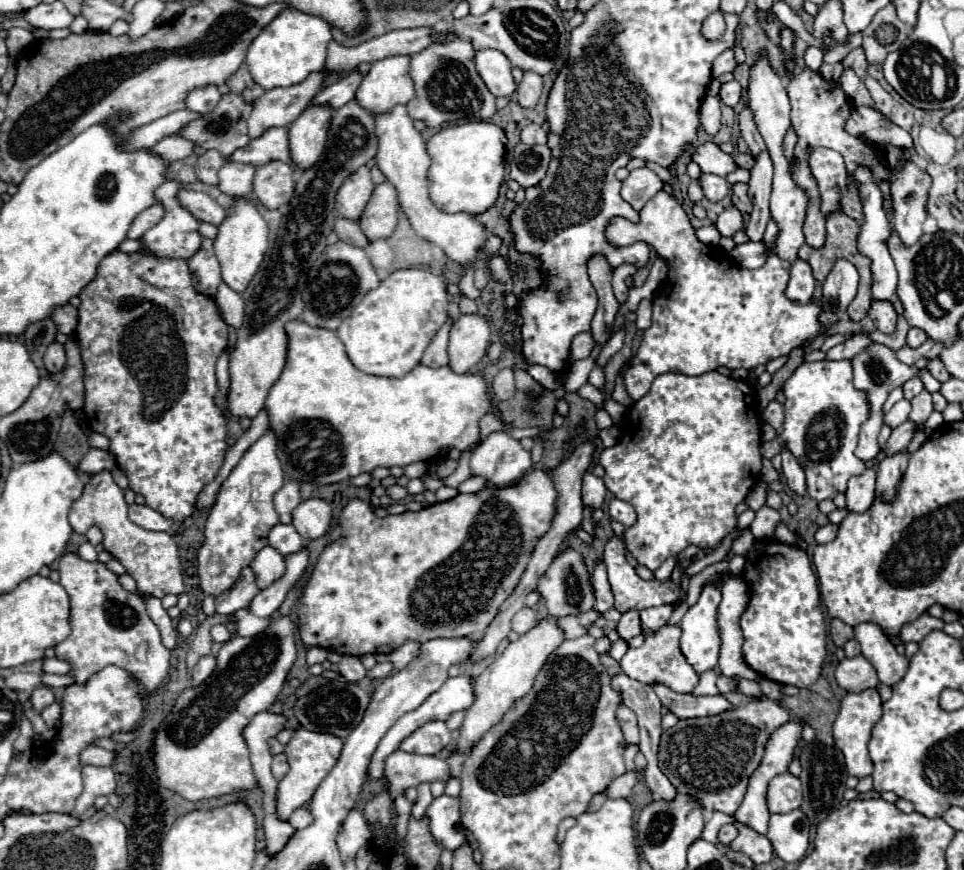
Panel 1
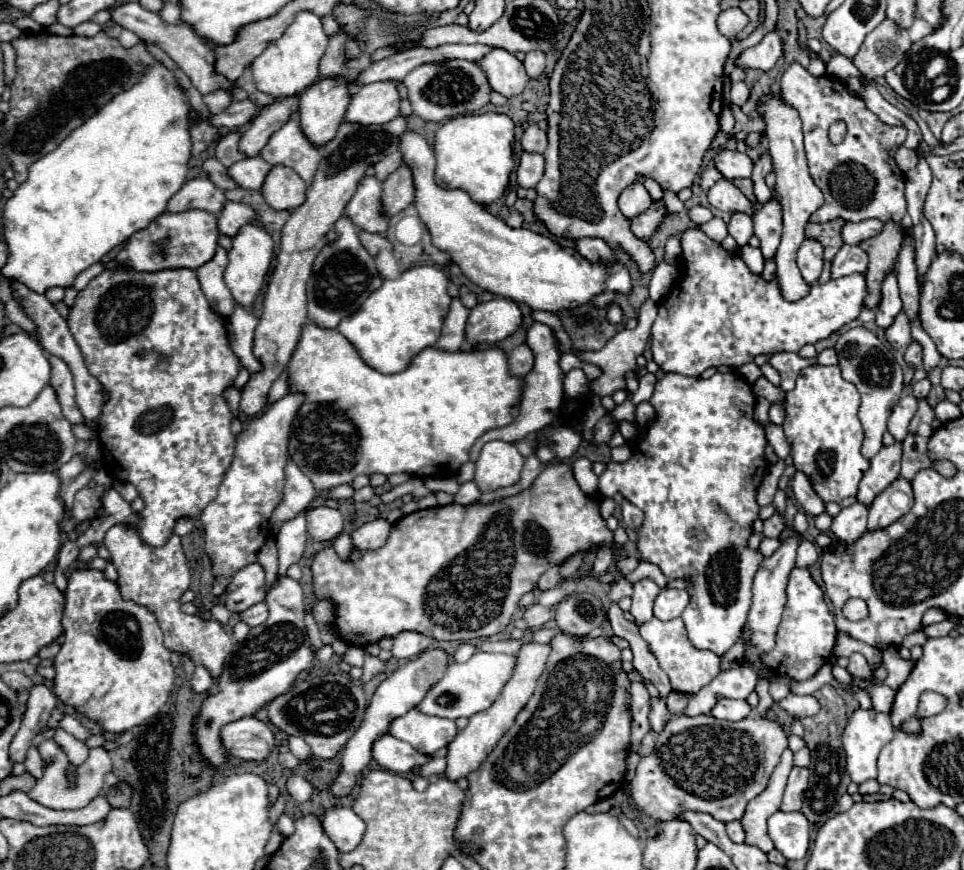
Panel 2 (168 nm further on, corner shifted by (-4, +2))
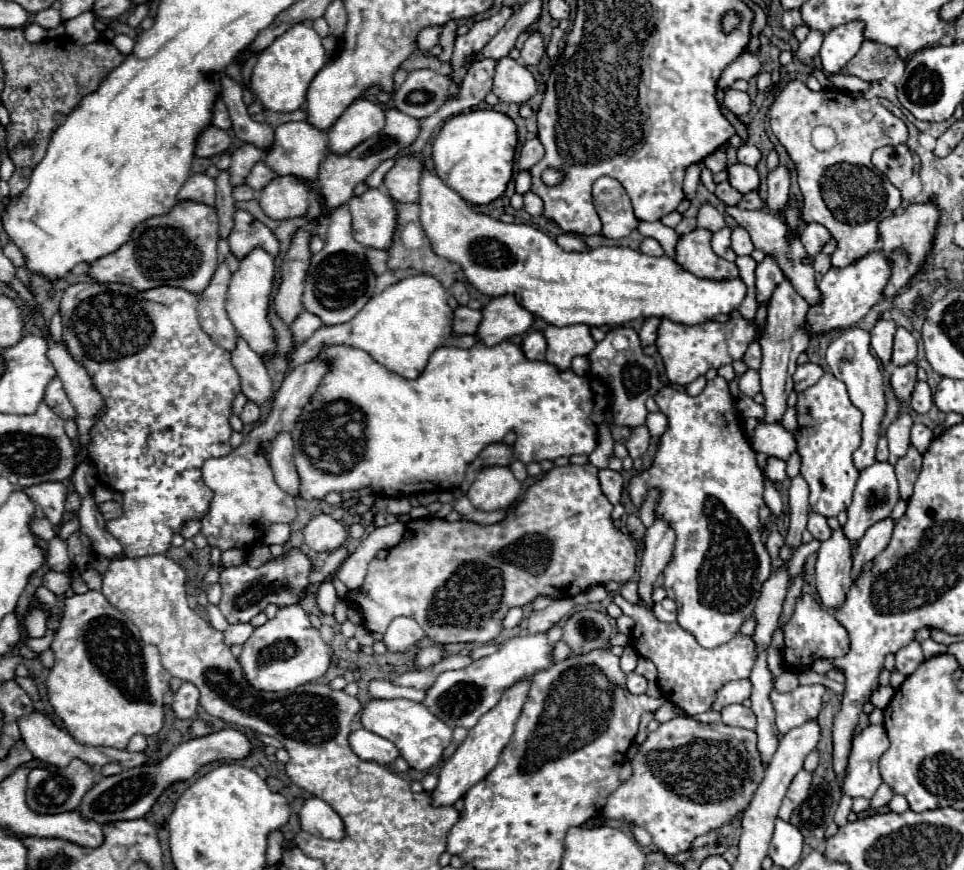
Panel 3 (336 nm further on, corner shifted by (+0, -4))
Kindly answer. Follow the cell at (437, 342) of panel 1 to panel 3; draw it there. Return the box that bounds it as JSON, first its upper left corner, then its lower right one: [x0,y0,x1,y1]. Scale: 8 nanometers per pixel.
[454,307,482,335]

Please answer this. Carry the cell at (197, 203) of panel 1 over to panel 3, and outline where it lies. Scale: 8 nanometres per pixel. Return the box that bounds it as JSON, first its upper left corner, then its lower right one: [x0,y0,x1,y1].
[228,211,280,259]

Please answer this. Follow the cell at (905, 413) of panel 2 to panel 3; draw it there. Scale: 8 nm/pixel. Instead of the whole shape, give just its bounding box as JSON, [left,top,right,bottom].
[886,413,912,465]

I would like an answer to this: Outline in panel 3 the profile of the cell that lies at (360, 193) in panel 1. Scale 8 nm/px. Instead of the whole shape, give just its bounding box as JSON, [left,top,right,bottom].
[348,189,396,249]

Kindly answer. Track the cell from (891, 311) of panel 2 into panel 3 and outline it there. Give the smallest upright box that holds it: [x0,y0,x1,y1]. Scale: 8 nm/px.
[870,319,896,367]

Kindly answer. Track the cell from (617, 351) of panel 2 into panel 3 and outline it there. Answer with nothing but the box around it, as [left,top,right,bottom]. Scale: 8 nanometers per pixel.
[640,317,660,347]

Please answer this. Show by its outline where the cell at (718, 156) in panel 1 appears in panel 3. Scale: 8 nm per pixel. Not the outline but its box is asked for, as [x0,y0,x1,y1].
[728,163,760,195]

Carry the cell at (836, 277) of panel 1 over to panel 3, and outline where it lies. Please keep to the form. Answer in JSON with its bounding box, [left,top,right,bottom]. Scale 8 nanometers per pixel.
[770,81,908,267]

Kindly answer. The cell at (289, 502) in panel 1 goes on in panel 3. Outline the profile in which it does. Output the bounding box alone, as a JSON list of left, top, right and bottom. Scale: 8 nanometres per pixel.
[270,433,298,495]

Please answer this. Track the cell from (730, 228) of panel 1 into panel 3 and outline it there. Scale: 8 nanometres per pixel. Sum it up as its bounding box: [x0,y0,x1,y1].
[732,227,754,255]

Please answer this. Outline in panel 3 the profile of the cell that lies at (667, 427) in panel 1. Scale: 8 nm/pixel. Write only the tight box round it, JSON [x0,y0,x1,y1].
[628,377,772,649]

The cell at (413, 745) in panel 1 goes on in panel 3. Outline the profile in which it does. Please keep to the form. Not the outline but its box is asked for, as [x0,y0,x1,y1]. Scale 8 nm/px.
[360,699,452,771]

